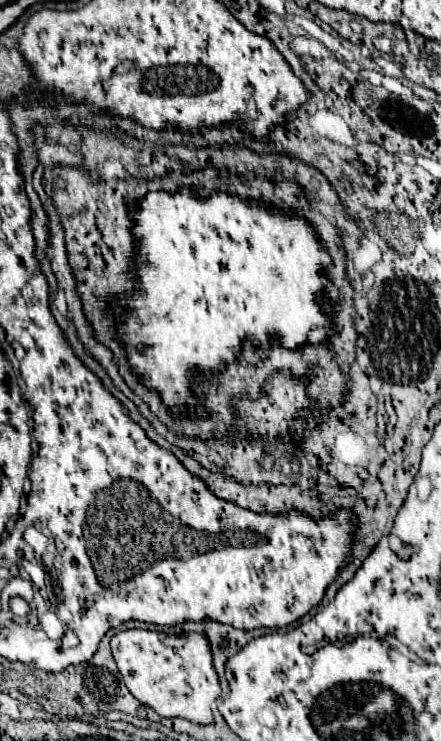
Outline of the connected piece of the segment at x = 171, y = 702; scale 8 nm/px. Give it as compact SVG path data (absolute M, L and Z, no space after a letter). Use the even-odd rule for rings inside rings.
M128 629L110 639L114 661L130 693L164 719L188 719L196 725L212 723L212 703L220 697L220 681L212 665L210 641L204 633L166 635Z

